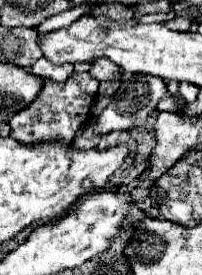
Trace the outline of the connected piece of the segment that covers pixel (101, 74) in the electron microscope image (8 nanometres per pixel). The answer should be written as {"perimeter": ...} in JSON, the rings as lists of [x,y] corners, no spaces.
{"perimeter":[[[106,58],[96,60],[96,62],[92,64],[90,76],[96,78],[96,80],[100,80],[100,82],[104,82],[104,80],[112,80],[112,82],[116,82],[116,80],[122,80],[122,78],[124,78],[124,76],[120,74],[120,68],[114,66],[114,64],[112,64],[110,60],[106,60]]]}

